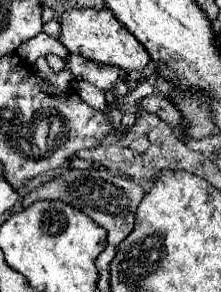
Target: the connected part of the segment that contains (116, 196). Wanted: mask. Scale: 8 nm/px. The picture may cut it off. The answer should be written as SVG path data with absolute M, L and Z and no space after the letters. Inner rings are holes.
M71 168L65 174L61 174L57 180L51 180L47 184L43 184L39 190L27 194L21 204L23 204L23 208L27 208L37 200L67 202L67 204L87 212L89 218L93 218L97 224L101 224L111 236L111 246L117 246L133 230L135 210L137 210L139 202L143 200L143 196L145 196L145 190L139 184L135 184L133 180L115 176L109 170L75 170L75 168Z

